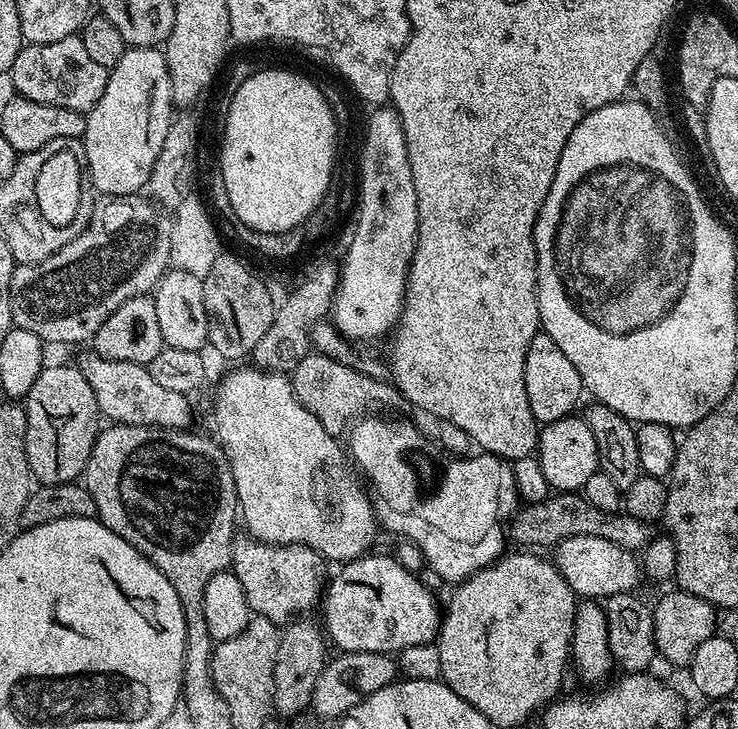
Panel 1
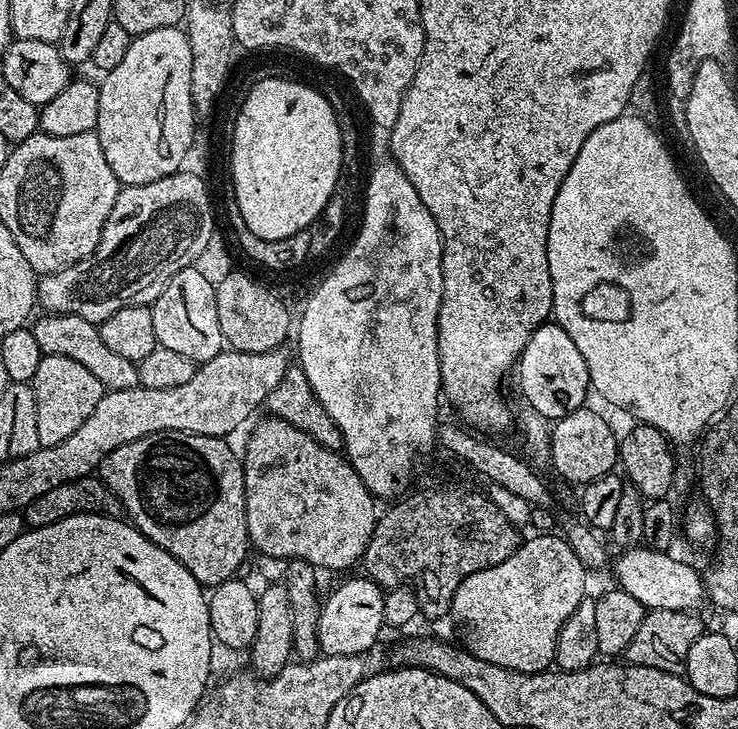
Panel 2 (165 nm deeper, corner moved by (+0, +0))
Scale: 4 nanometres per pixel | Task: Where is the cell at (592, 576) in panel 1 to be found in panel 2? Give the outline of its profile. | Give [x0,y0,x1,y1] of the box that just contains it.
[616,546,705,612]

